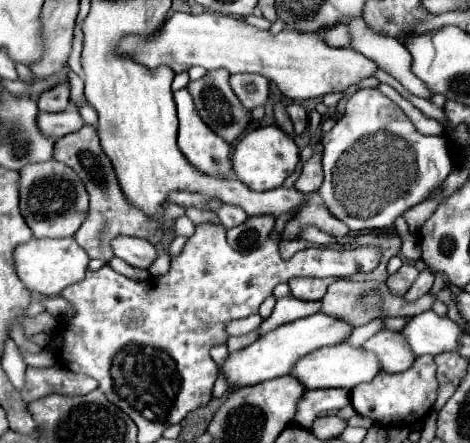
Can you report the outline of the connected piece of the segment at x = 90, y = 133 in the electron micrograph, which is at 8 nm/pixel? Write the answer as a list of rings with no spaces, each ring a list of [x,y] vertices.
[[[83,126],[79,132],[59,138],[55,144],[55,160],[73,168],[89,192],[87,220],[81,224],[81,228],[73,236],[77,240],[77,244],[89,254],[89,258],[99,258],[107,264],[113,258],[113,250],[111,250],[113,238],[135,236],[135,238],[149,240],[157,232],[157,222],[127,202],[127,198],[119,186],[119,180],[115,176],[113,164],[107,158],[107,154],[101,150],[99,136],[93,126]]]

